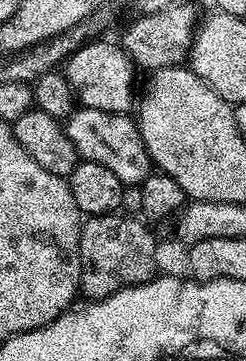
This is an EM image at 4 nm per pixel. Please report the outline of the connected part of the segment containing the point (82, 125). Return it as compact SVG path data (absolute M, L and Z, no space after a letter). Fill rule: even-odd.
M80 106L71 112L65 121L67 136L77 149L80 160L105 165L117 173L124 185L138 185L152 174L153 164L145 145L141 141L139 127L130 114L109 113L101 109ZM131 118L131 119L130 119Z

